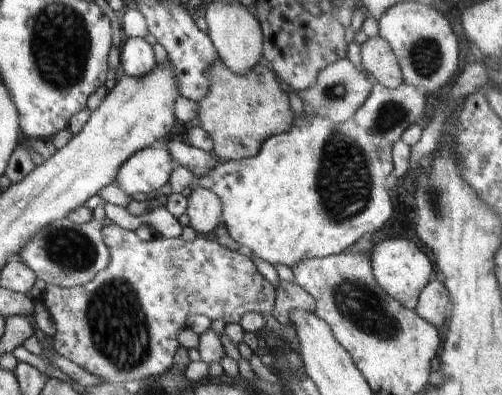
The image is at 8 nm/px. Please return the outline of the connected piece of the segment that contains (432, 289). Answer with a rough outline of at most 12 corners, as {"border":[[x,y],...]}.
{"border":[[442,278],[420,292],[416,312],[441,327],[450,309]]}

